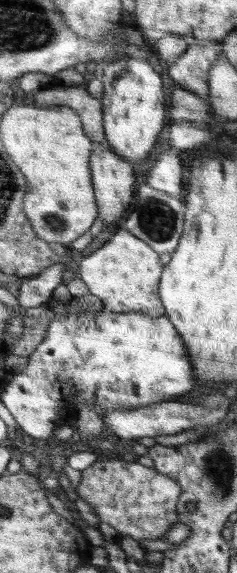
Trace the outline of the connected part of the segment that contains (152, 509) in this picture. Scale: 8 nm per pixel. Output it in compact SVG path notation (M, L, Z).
M126 460L97 461L82 471L76 494L90 504L99 522L110 524L118 534L125 534L134 540L158 540L165 538L169 528L179 523L177 504L181 486L171 478Z

